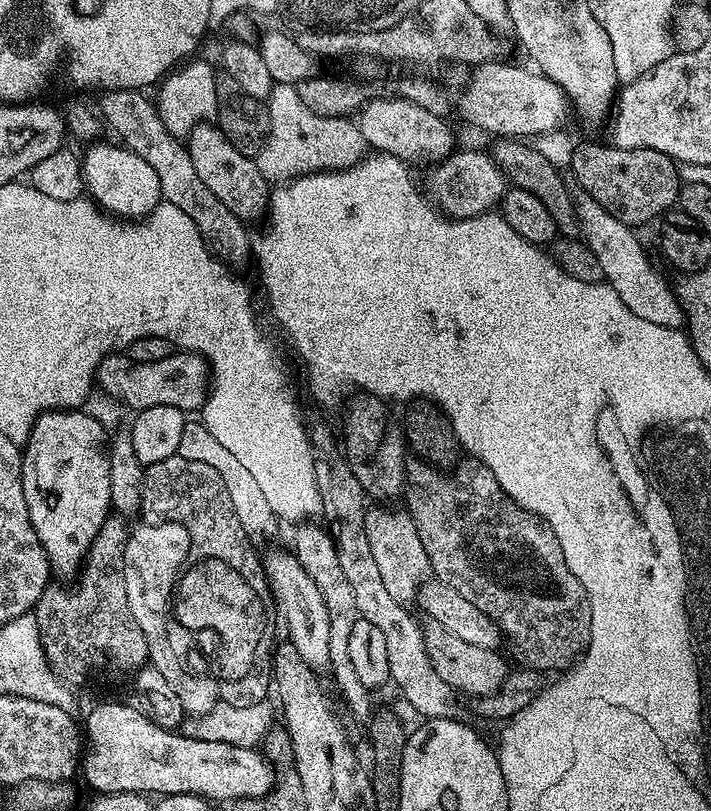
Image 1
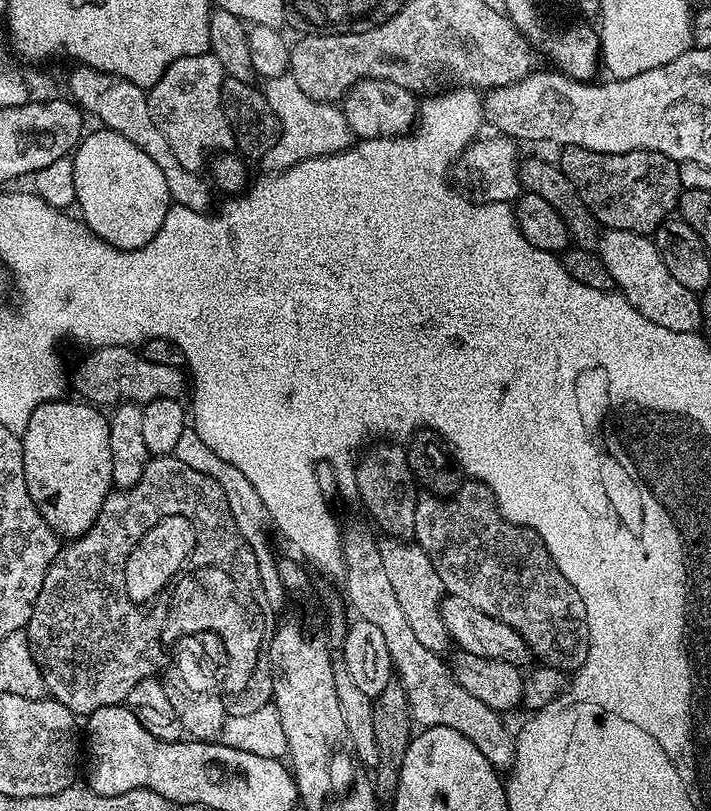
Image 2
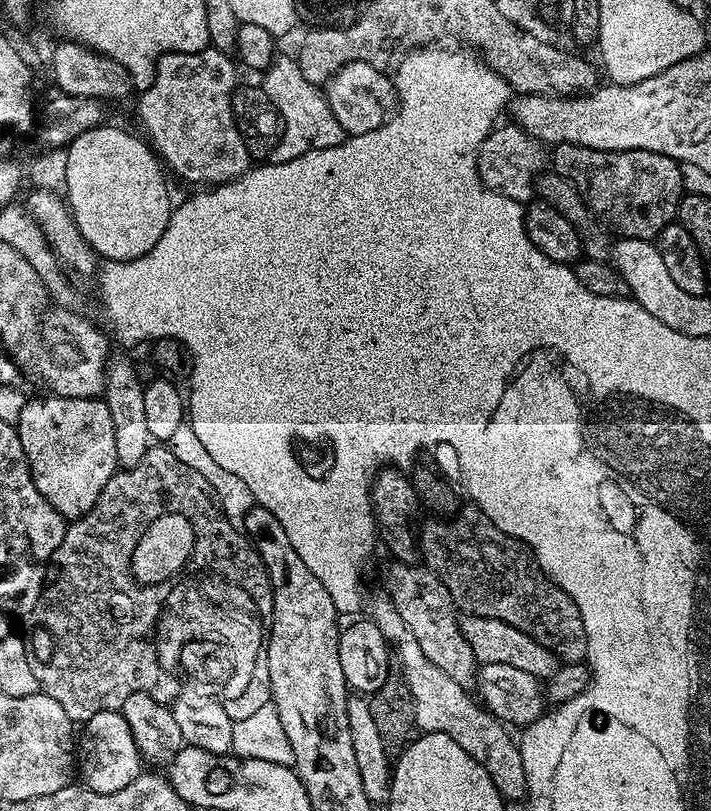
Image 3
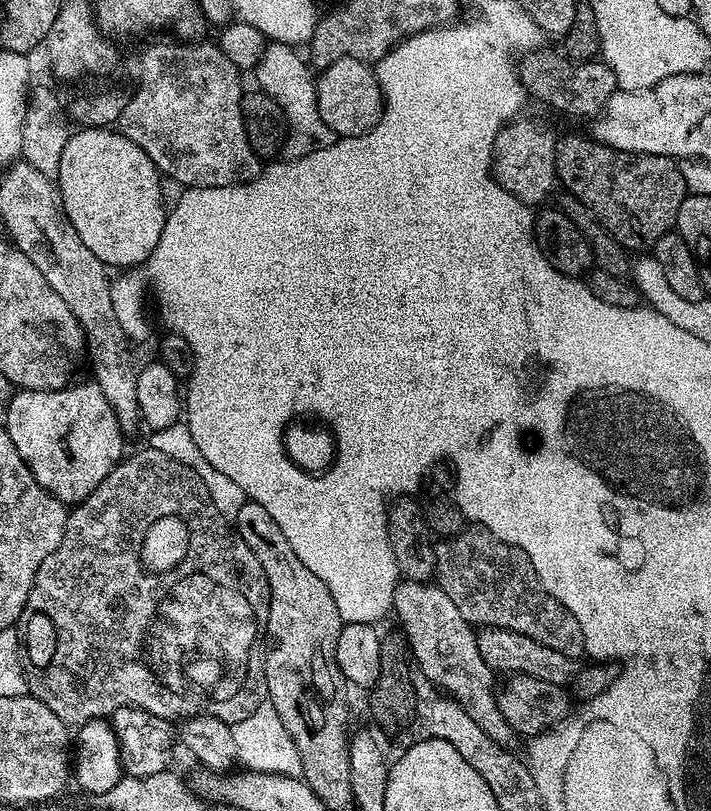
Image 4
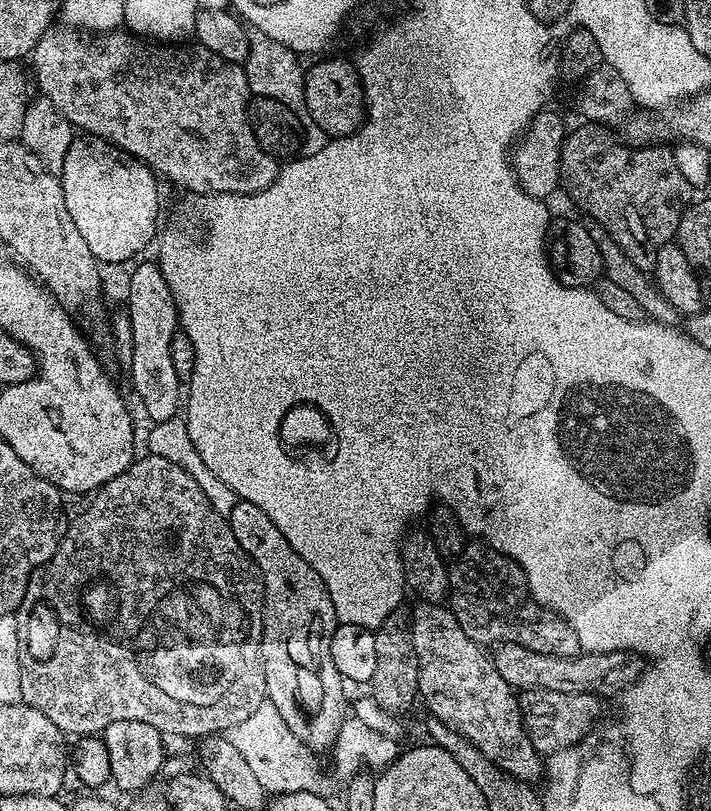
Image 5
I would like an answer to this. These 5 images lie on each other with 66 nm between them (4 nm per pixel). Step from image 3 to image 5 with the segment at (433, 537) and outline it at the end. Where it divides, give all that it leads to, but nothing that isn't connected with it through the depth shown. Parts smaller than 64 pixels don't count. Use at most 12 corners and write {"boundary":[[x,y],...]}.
{"boundary":[[487,543],[451,565],[475,644],[581,655],[578,634]]}

